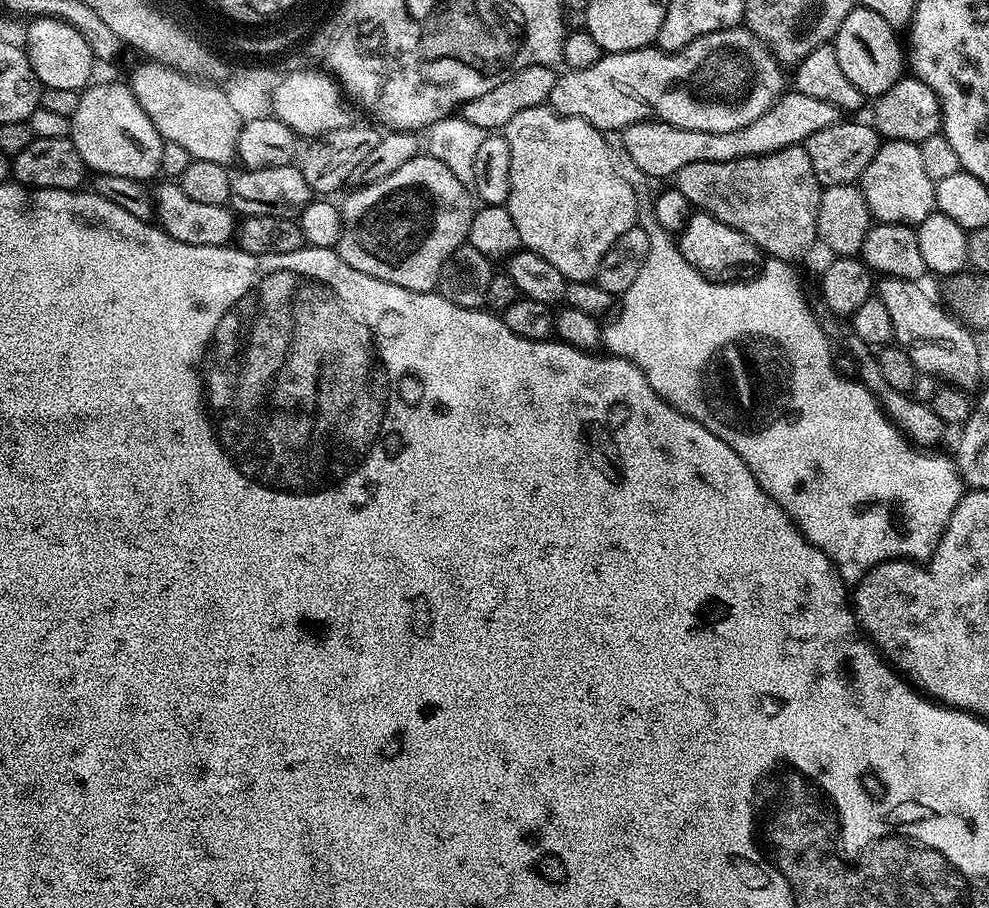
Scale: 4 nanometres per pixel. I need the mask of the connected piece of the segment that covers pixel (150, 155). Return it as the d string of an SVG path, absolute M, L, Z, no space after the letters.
M127 83L95 84L80 92L78 110L74 110L70 118L70 139L74 142L78 154L82 154L85 169L93 173L118 174L122 178L148 182L152 175L160 172L164 137L154 126L154 122L150 122L146 110L142 110L142 106L136 101L136 96Z

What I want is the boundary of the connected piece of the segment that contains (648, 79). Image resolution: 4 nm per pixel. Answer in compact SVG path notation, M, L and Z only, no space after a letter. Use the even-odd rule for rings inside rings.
M748 27L727 28L726 30L718 30L714 34L706 34L694 42L690 42L685 48L680 49L679 52L665 52L659 46L649 46L647 48L639 48L638 50L630 50L629 52L609 52L586 69L569 68L561 71L557 75L550 104L561 116L582 118L605 134L611 134L615 128L617 130L623 130L629 124L637 124L639 120L651 120L653 117L663 123L672 124L676 128L685 128L691 132L733 132L734 130L742 130L744 126L750 126L752 122L758 118L762 118L772 108L773 104L780 99L786 88L786 85L784 85L784 76L780 71L782 71L781 65L778 63L776 57L773 56L768 45L763 40L760 40L759 37L755 36Z

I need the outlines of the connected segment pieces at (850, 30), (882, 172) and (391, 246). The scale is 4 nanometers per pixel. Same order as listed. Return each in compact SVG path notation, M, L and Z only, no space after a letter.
M857 6L846 14L846 22L838 26L834 47L838 54L838 62L846 73L846 78L858 86L865 98L881 96L894 82L902 78L906 68L906 56L900 53L900 40L897 29L890 27L882 14L874 14L874 10Z
M884 140L870 166L866 166L866 170L860 175L858 186L872 212L873 221L881 224L915 226L936 211L936 181L922 167L919 144L905 140Z
M421 154L406 162L406 166L394 170L394 174L386 174L386 178L373 184L356 186L339 209L342 230L338 251L346 266L354 266L354 270L362 270L362 274L370 274L370 278L378 278L406 290L431 292L440 287L440 275L442 266L446 266L446 258L450 258L450 254L454 254L454 250L458 250L458 246L468 239L474 196L469 188L459 182L449 166L438 158Z

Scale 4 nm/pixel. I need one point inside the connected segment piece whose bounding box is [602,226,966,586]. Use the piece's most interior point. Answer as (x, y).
(749, 360)

